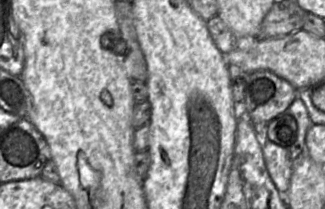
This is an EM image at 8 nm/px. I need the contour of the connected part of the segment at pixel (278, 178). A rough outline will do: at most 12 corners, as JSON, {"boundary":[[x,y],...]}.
{"boundary":[[267,140],[266,167],[275,187],[286,193],[293,161],[287,148]]}

